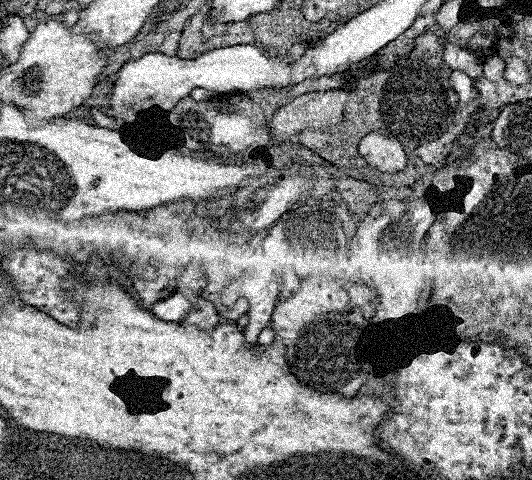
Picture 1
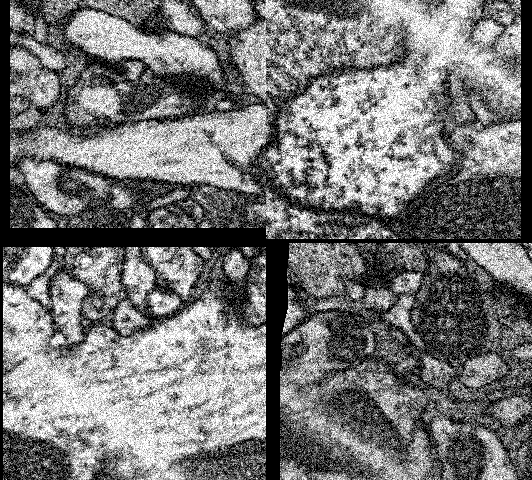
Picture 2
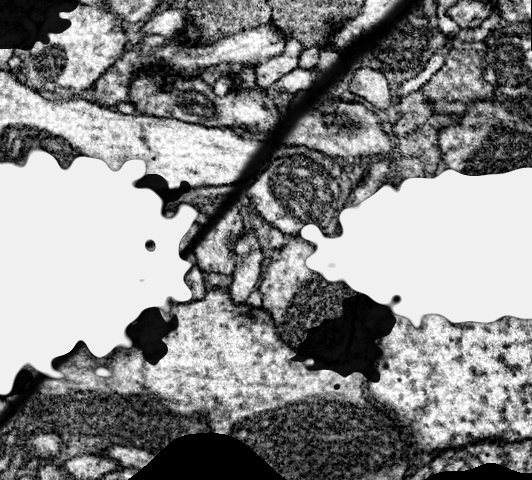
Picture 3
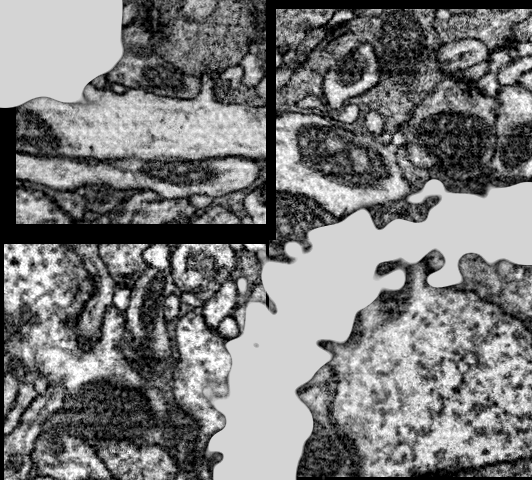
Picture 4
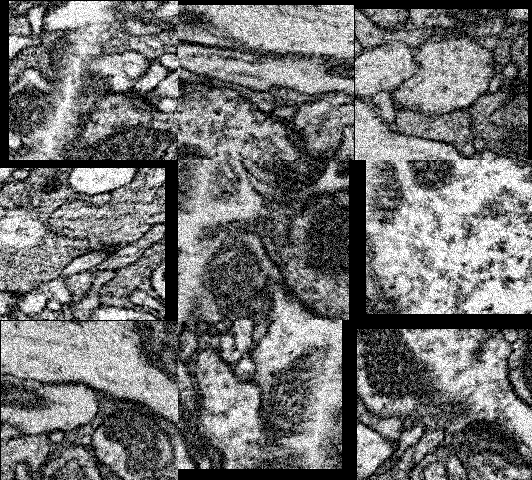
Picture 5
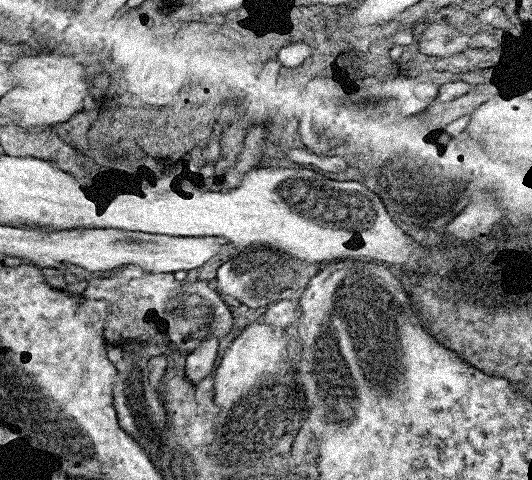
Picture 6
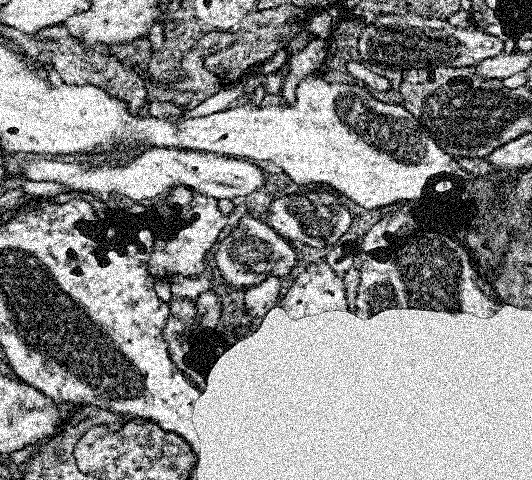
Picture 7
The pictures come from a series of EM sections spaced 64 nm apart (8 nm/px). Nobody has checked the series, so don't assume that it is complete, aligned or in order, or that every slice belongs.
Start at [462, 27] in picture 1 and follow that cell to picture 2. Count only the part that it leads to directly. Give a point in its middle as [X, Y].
[383, 261]

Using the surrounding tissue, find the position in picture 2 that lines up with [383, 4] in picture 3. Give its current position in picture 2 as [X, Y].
[505, 254]

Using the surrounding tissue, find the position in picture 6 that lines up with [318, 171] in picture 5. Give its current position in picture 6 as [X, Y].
[459, 203]

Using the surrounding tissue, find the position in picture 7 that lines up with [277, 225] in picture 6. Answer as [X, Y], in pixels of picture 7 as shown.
[336, 156]

